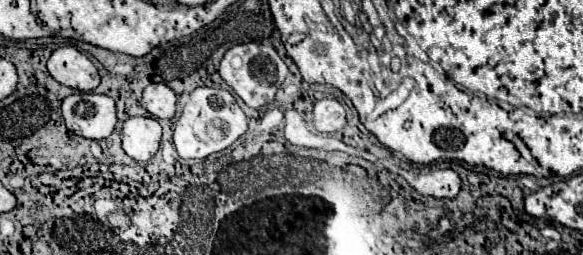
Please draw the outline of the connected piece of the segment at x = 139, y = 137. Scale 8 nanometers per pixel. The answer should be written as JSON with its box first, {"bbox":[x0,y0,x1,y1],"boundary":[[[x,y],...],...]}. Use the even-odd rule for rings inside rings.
{"bbox":[122,117,161,161],"boundary":[[[129,117],[122,127],[122,149],[135,161],[149,161],[161,141],[161,125],[153,117]]]}

